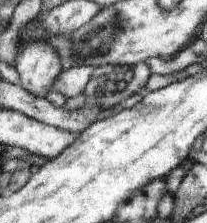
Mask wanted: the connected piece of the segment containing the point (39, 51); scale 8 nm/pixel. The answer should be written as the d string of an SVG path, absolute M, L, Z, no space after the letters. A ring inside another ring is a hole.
M30 40L29 44L19 47L16 67L22 88L34 96L48 93L54 81L63 73L61 55L48 40Z

